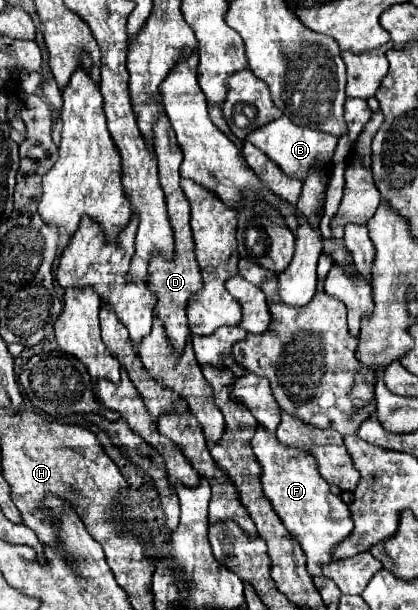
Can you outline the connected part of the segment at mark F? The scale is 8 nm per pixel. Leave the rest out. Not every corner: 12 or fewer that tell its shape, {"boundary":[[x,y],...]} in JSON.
{"boundary":[[260,426],[252,450],[262,490],[324,576],[352,534],[348,506],[310,452]]}

